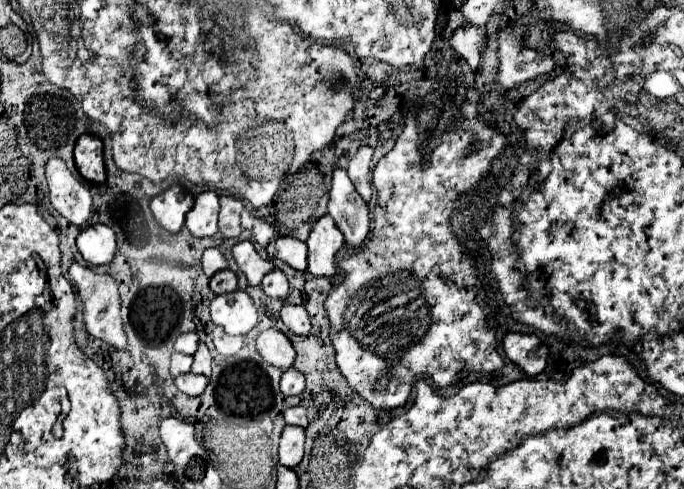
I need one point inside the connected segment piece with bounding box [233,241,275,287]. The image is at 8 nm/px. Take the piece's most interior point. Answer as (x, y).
(255, 268)

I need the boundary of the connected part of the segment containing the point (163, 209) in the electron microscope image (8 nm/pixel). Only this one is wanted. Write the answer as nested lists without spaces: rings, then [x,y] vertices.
[[[173,185],[151,199],[151,211],[155,221],[169,233],[179,233],[185,223],[185,215],[191,209],[193,197],[181,185]]]

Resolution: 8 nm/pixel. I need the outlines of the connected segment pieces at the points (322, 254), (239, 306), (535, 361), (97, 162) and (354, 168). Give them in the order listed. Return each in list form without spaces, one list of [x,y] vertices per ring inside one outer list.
[[[323,215],[311,229],[311,235],[307,239],[309,247],[309,273],[315,277],[335,277],[337,275],[337,263],[335,255],[343,247],[343,235],[337,231],[333,219],[329,215]]]
[[[233,291],[229,295],[219,295],[211,301],[211,321],[221,325],[229,335],[247,335],[257,325],[257,309],[245,291]]]
[[[507,333],[503,337],[503,349],[511,363],[515,363],[527,377],[535,377],[545,369],[549,349],[535,335]]]
[[[81,135],[75,143],[75,165],[83,179],[89,183],[105,183],[105,163],[103,163],[103,143],[95,135]]]
[[[361,147],[357,155],[349,161],[347,175],[353,181],[357,193],[367,201],[371,199],[371,179],[369,179],[369,161],[371,161],[373,149],[371,147]]]

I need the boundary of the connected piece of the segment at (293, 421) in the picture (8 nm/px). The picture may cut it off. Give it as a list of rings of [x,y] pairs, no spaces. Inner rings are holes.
[[[291,407],[291,409],[287,409],[285,413],[283,413],[283,417],[285,417],[285,423],[289,423],[289,425],[299,425],[299,427],[307,427],[307,411],[305,411],[305,407]]]

